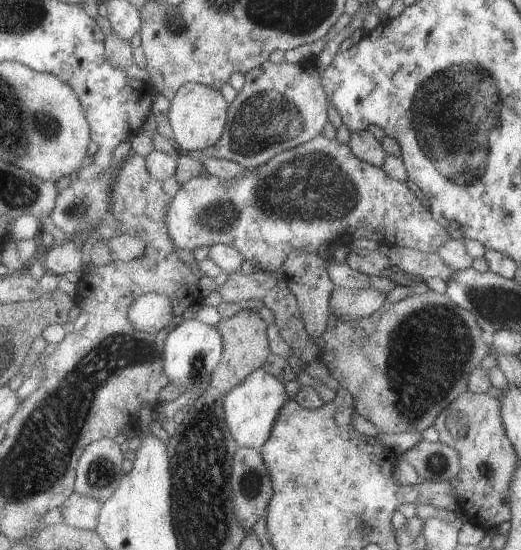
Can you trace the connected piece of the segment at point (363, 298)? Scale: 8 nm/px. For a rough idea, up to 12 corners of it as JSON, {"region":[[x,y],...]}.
{"region":[[336,285],[330,298],[339,319],[371,316],[387,303],[378,289]]}

